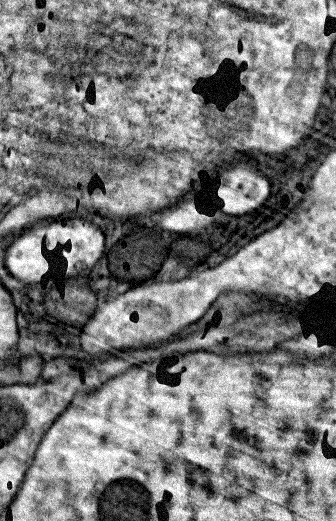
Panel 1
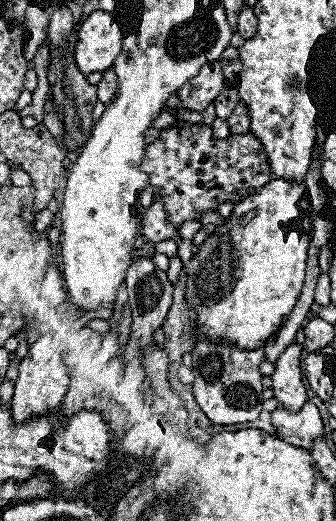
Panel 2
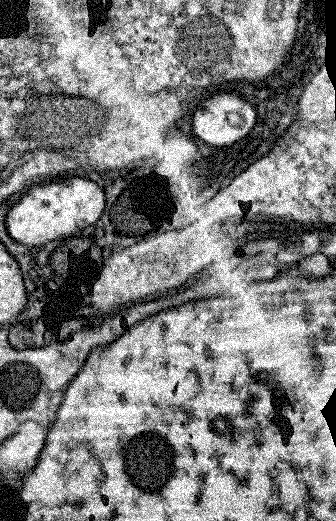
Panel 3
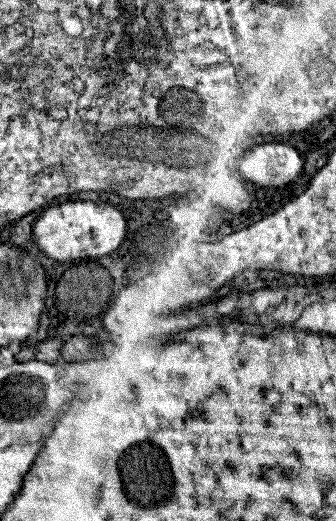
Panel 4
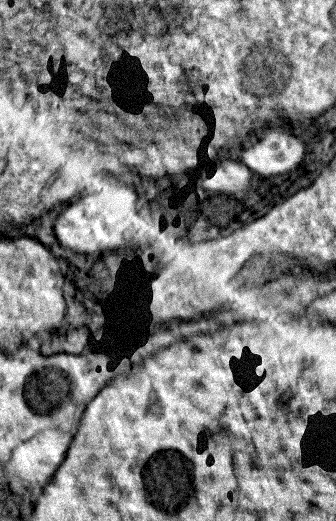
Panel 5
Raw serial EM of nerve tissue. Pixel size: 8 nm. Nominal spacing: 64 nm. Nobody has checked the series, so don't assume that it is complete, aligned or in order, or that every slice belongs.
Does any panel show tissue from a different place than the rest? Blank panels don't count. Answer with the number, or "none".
2

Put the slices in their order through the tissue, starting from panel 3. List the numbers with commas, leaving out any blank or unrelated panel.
3, 1, 5, 4

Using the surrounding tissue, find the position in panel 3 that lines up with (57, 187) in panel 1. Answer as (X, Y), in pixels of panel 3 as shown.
(53, 148)

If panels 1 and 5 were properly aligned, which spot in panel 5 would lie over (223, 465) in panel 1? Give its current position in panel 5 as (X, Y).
(267, 436)

